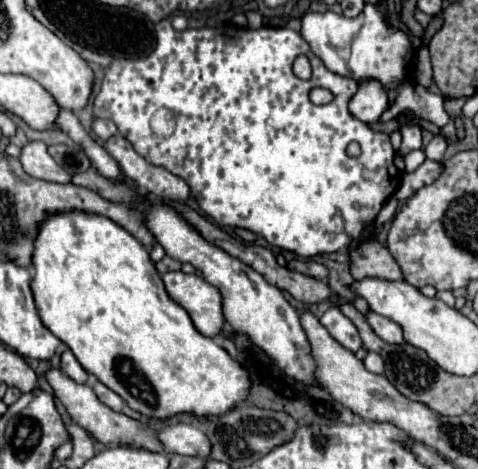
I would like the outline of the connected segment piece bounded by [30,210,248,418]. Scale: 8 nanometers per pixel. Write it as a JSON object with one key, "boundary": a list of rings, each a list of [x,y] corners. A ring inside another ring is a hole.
{"boundary":[[[68,210],[68,212],[48,214],[42,220],[42,224],[38,228],[38,236],[34,240],[32,268],[34,268],[34,276],[32,276],[30,286],[32,286],[34,302],[36,302],[36,308],[38,308],[38,314],[44,322],[44,326],[72,350],[72,354],[84,366],[86,372],[94,374],[102,384],[106,384],[116,394],[120,394],[124,398],[124,402],[130,404],[132,410],[136,410],[144,416],[152,416],[152,418],[168,418],[168,416],[174,416],[180,412],[192,412],[196,416],[212,416],[212,414],[224,414],[234,406],[234,402],[244,400],[244,392],[248,392],[248,372],[244,372],[244,368],[240,368],[240,364],[236,364],[228,356],[228,352],[222,346],[218,346],[216,340],[202,336],[194,328],[188,312],[166,294],[162,278],[156,272],[154,262],[148,256],[148,250],[128,230],[124,230],[110,218],[106,218],[102,214],[94,214],[94,212],[84,212],[84,210]]]}

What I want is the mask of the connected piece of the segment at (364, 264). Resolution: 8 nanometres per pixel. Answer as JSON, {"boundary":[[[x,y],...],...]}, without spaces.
{"boundary":[[[366,224],[358,242],[352,246],[350,254],[350,274],[356,280],[362,280],[364,276],[376,276],[386,280],[402,280],[402,272],[388,252],[388,248],[378,242],[378,230],[376,224]]]}

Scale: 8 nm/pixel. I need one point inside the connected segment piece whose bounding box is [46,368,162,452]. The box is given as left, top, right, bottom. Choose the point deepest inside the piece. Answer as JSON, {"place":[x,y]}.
{"place":[108,427]}

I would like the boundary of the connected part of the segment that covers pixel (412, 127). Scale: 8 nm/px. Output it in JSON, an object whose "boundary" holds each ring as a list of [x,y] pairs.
{"boundary":[[[404,120],[400,132],[402,132],[402,146],[398,150],[400,156],[406,156],[408,152],[422,148],[422,132],[414,120]]]}

